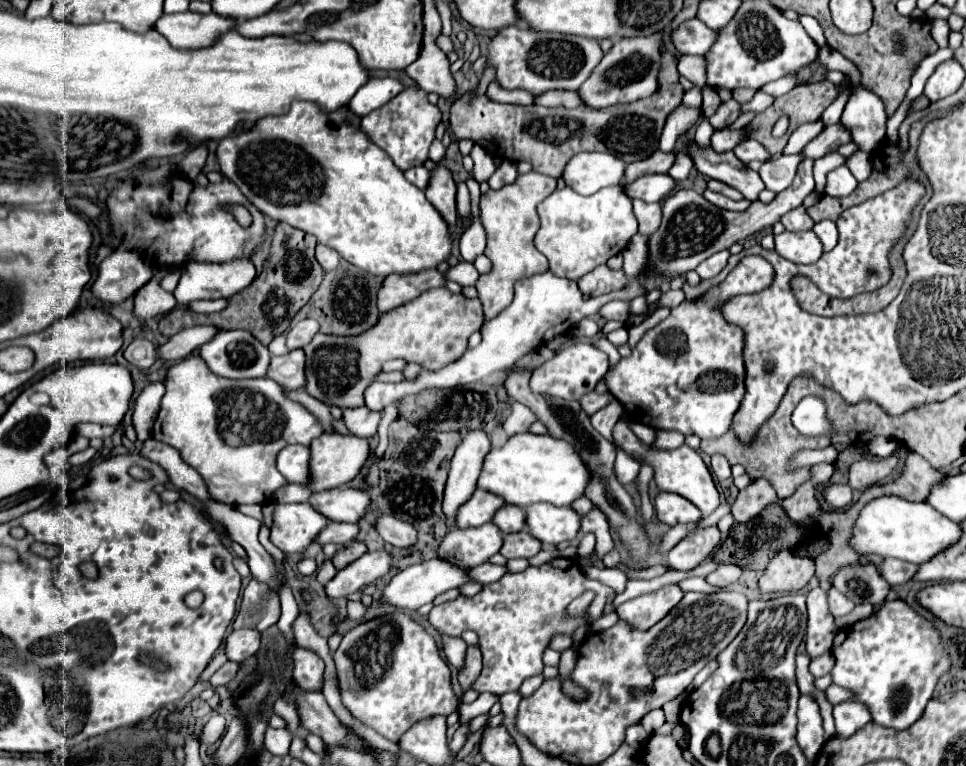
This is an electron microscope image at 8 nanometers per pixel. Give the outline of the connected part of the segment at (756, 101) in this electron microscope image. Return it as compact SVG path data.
M758 90L756 94L754 94L754 98L748 102L748 104L744 104L742 106L742 112L748 112L748 110L756 110L756 112L764 112L772 102L774 102L776 98L774 96L768 96L766 92L762 92L762 90Z

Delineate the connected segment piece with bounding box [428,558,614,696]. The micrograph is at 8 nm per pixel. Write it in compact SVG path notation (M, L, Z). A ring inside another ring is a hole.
M552 558L552 560L548 560L546 564L542 564L538 568L530 566L524 572L518 572L518 574L510 574L510 572L504 574L500 580L496 580L492 584L486 584L474 598L458 596L452 602L434 606L428 614L428 622L436 630L440 630L444 634L450 634L450 636L460 636L464 630L474 630L480 638L480 650L484 654L484 668L482 668L480 676L474 680L474 684L470 688L476 690L476 692L490 692L490 694L502 696L506 692L516 692L526 678L542 674L542 668L544 668L542 654L548 648L552 636L558 636L558 634L572 636L580 626L586 626L586 624L592 624L594 620L598 620L604 614L604 606L606 606L608 596L612 596L612 594L614 594L612 588L608 588L608 586L604 586L596 580L586 578L580 564L576 564L576 560ZM584 590L594 590L596 592L596 598L588 606L588 618L568 616L566 606L574 600L574 596L580 596Z

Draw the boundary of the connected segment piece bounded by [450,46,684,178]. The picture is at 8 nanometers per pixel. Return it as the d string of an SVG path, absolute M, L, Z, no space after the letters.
M664 46L660 62L660 86L650 98L642 98L630 104L616 104L612 108L594 110L588 106L578 108L544 108L528 106L520 108L514 104L500 104L490 100L486 94L472 96L472 92L462 94L450 106L450 130L462 140L470 138L484 146L486 152L500 158L512 158L514 162L526 160L536 172L558 178L564 164L578 152L608 152L620 158L624 164L644 160L658 150L658 140L664 128L668 112L682 102L684 88L678 82L676 54L670 46Z

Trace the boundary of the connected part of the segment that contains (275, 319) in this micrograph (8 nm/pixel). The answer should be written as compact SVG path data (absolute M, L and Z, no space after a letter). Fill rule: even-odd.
M278 222L270 242L272 254L266 258L262 272L252 280L252 284L248 284L248 288L240 290L236 296L230 296L228 306L222 312L196 314L188 308L172 308L168 314L160 316L158 330L164 336L174 336L176 332L198 324L214 324L220 330L242 328L252 332L262 344L268 346L272 336L286 332L294 314L310 300L312 292L316 292L322 280L322 268L314 258L314 246L316 246L316 238L312 234L292 228L286 222Z

